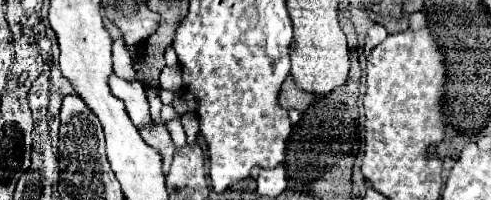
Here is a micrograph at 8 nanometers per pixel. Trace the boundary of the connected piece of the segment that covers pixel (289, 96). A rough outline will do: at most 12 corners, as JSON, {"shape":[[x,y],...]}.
{"shape":[[288,75],[280,91],[284,109],[304,113],[314,95],[298,89]]}

